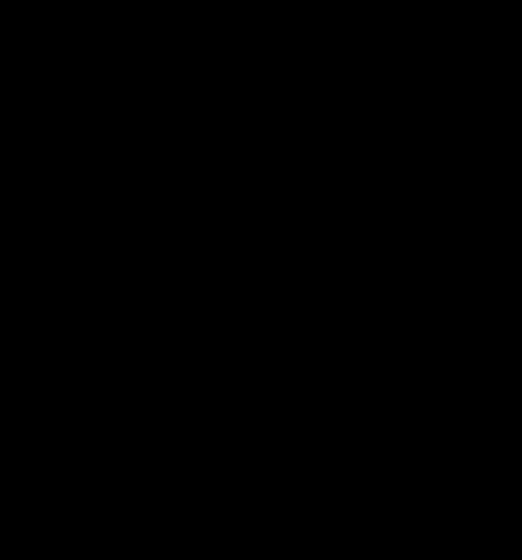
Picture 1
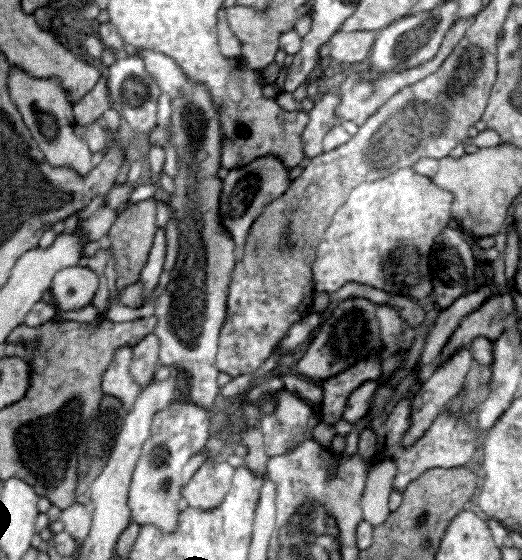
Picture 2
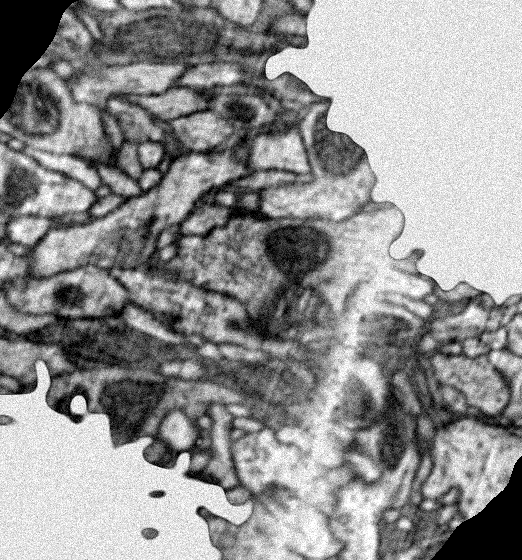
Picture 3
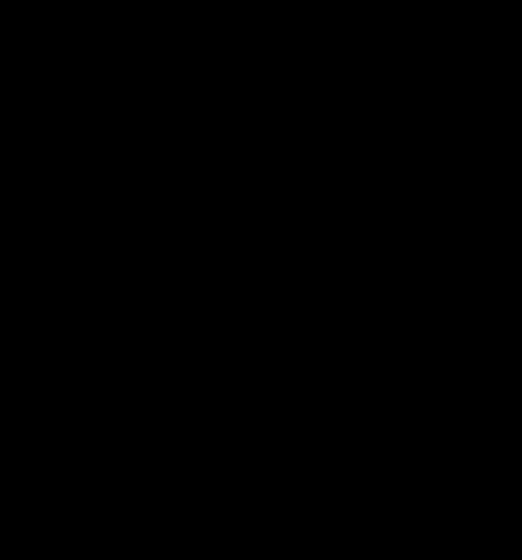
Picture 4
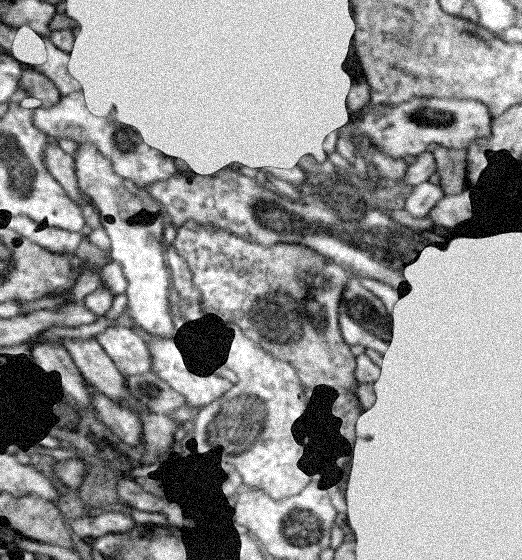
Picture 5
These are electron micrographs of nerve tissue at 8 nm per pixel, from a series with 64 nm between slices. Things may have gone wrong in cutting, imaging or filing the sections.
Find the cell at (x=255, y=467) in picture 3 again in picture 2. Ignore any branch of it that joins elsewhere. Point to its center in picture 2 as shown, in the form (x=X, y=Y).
(x=47, y=111)

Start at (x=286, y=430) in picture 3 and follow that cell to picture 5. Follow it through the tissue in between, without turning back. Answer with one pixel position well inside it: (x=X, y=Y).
(x=391, y=168)

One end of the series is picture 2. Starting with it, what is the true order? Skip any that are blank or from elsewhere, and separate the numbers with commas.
2, 5, 3

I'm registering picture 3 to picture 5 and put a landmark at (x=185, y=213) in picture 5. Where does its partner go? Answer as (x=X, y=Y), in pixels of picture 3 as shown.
(x=162, y=275)

